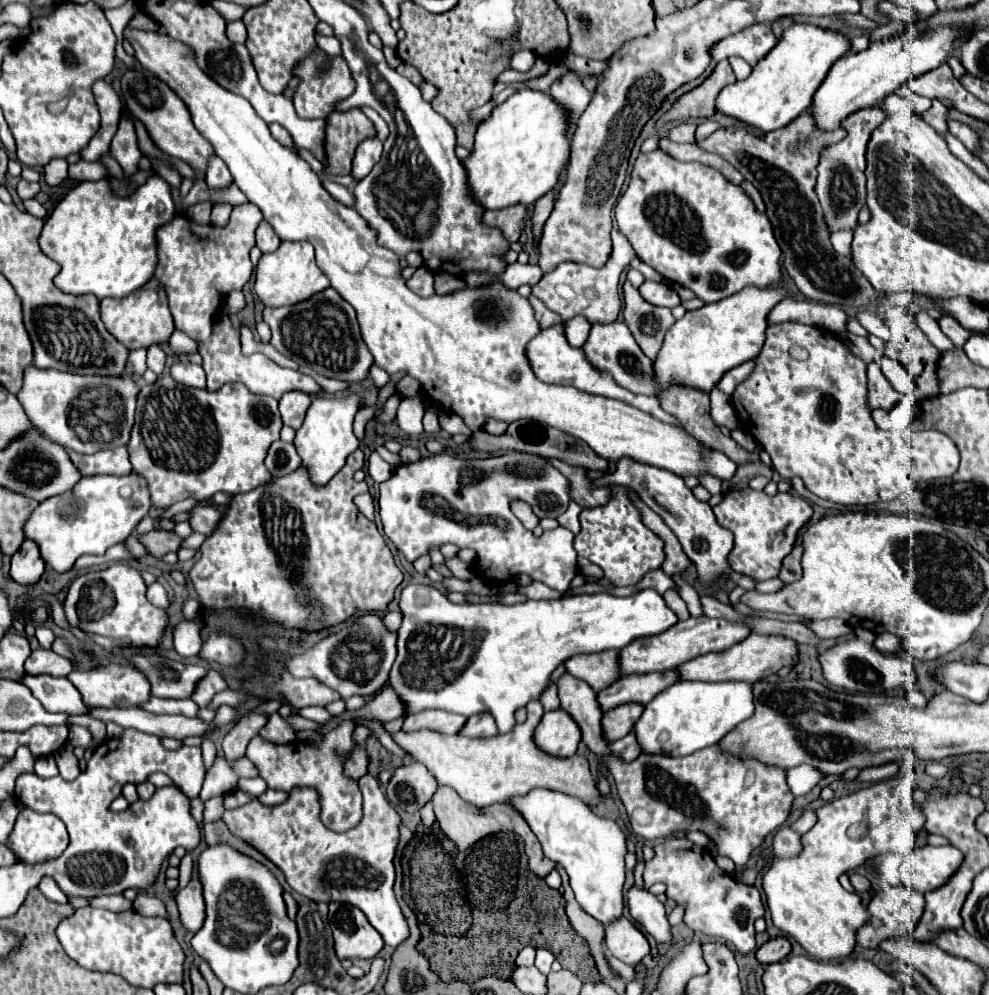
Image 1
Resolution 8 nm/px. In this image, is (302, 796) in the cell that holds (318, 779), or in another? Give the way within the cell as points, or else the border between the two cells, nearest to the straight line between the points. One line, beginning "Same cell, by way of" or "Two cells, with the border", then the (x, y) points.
Two cells, with the border (290, 792), (297, 787), (312, 787), (314, 790), (317, 790), (318, 794), (320, 795), (320, 816), (322, 822), (330, 830), (336, 832), (344, 832)

